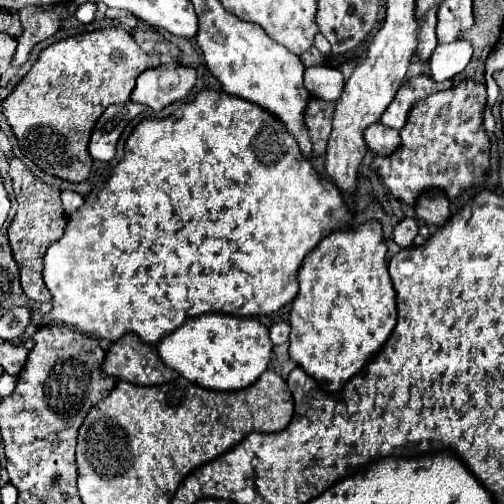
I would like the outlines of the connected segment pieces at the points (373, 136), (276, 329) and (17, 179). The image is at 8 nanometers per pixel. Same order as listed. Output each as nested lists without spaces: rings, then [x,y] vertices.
[[[377,122],[377,124],[371,124],[371,126],[363,132],[363,136],[365,136],[367,146],[369,146],[375,154],[379,154],[379,156],[383,156],[383,154],[389,156],[389,154],[399,146],[399,132],[387,128],[387,126],[379,124],[379,122]]]
[[[281,320],[281,322],[275,322],[271,328],[271,342],[277,346],[277,344],[283,344],[289,340],[289,322],[287,320]]]
[[[13,158],[9,162],[9,176],[13,180],[13,188],[15,188],[15,196],[17,196],[19,206],[17,206],[17,214],[15,214],[7,234],[9,234],[13,258],[19,266],[21,286],[23,286],[23,292],[31,300],[51,302],[51,294],[47,292],[47,286],[45,286],[41,274],[43,274],[43,256],[45,256],[47,246],[63,236],[63,230],[67,224],[67,216],[61,208],[61,198],[59,198],[61,190],[55,186],[47,186],[45,182],[35,178],[19,158]]]

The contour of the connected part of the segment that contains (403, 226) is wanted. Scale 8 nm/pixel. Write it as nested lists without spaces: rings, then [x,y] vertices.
[[[405,218],[401,220],[395,230],[393,230],[393,238],[401,248],[409,248],[413,244],[413,238],[417,236],[417,222],[415,218]]]

